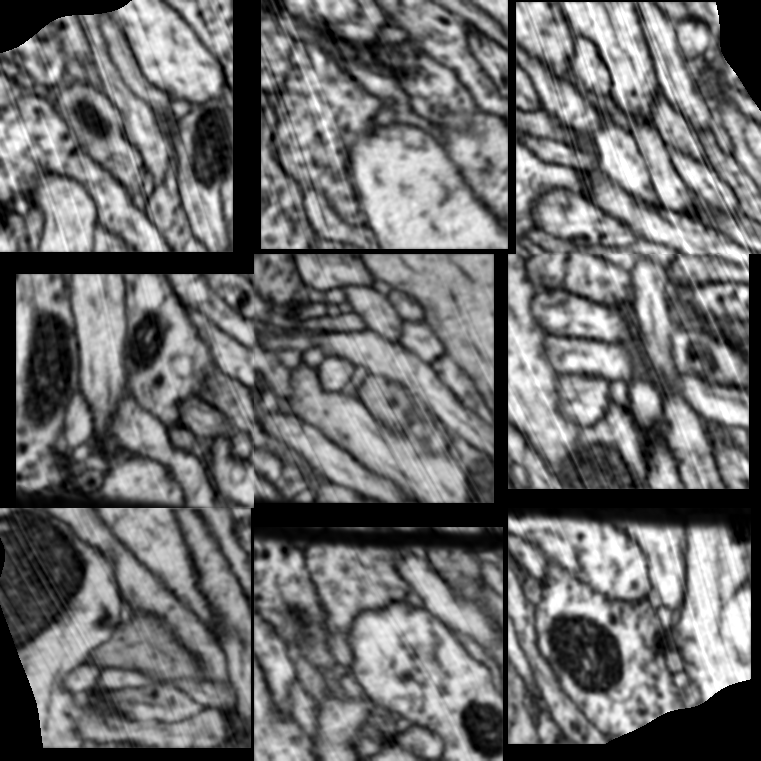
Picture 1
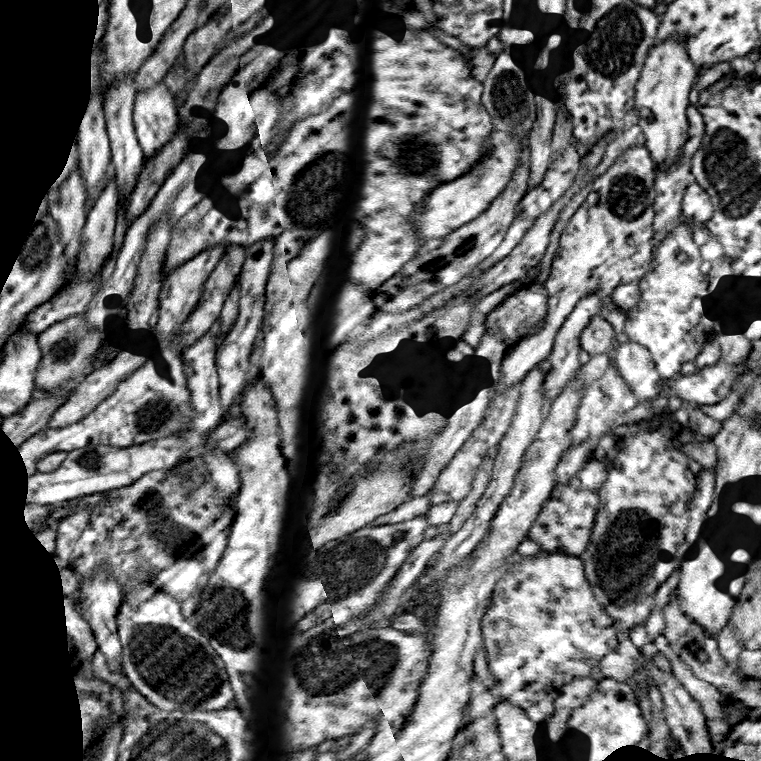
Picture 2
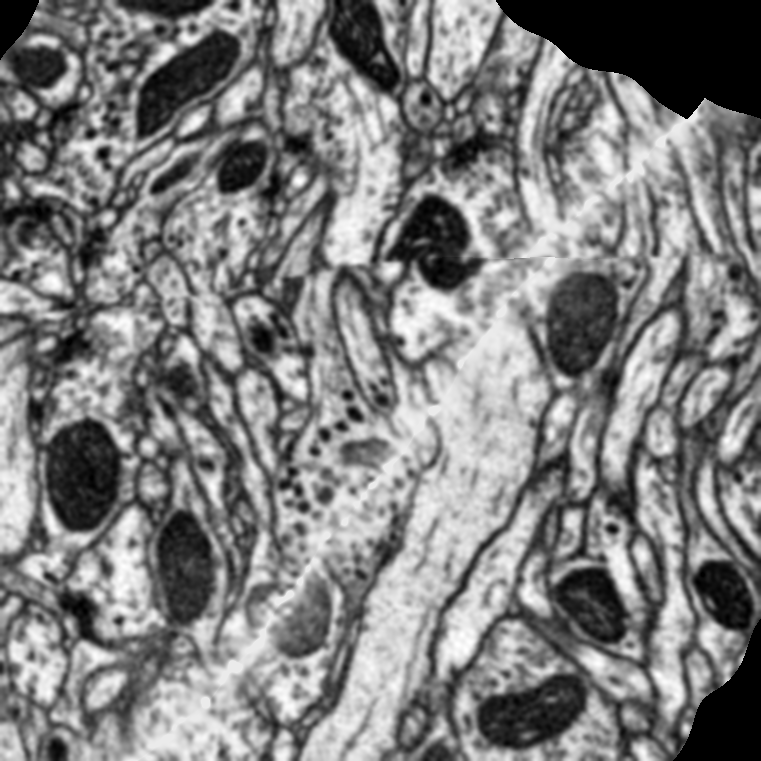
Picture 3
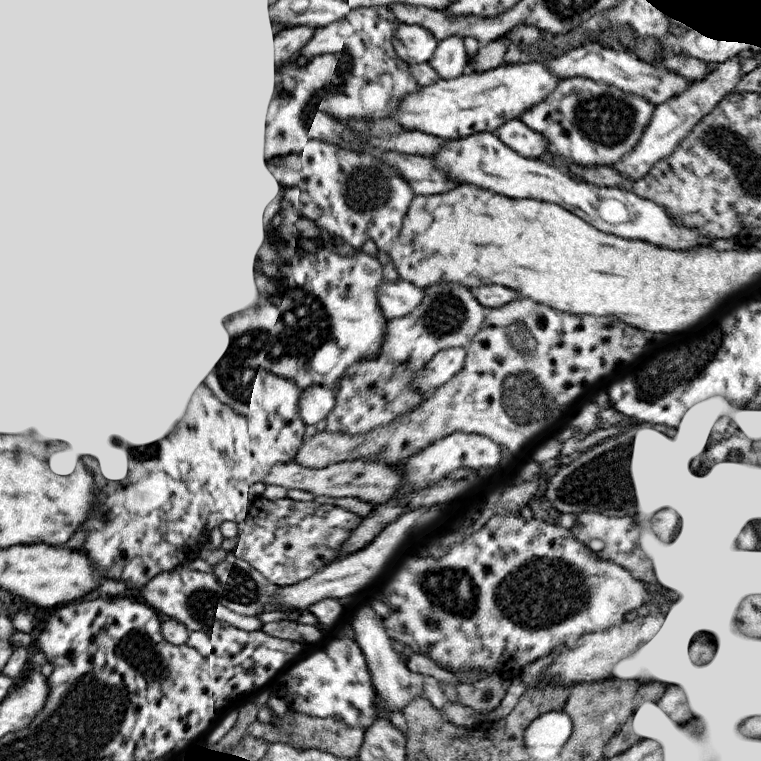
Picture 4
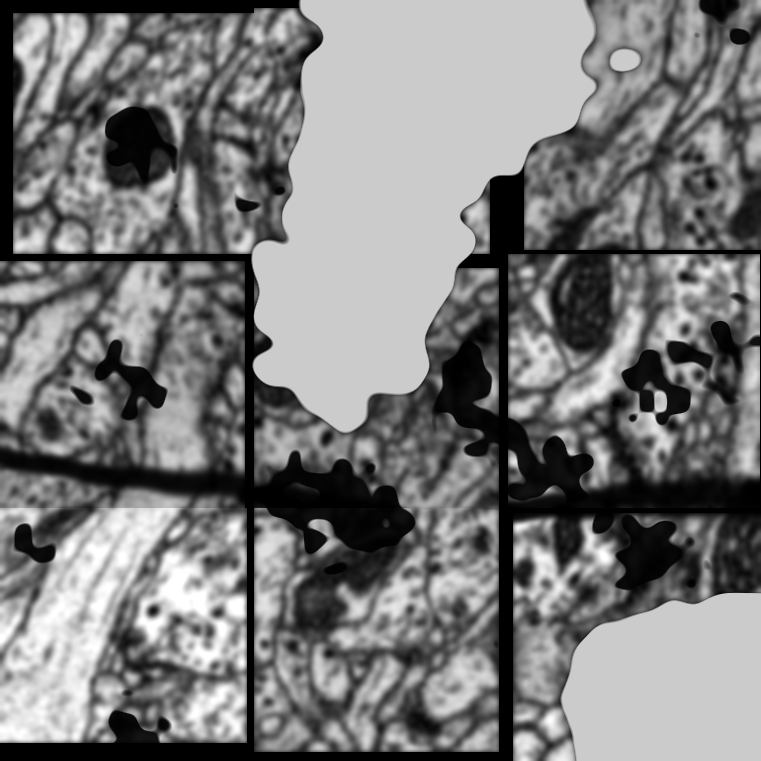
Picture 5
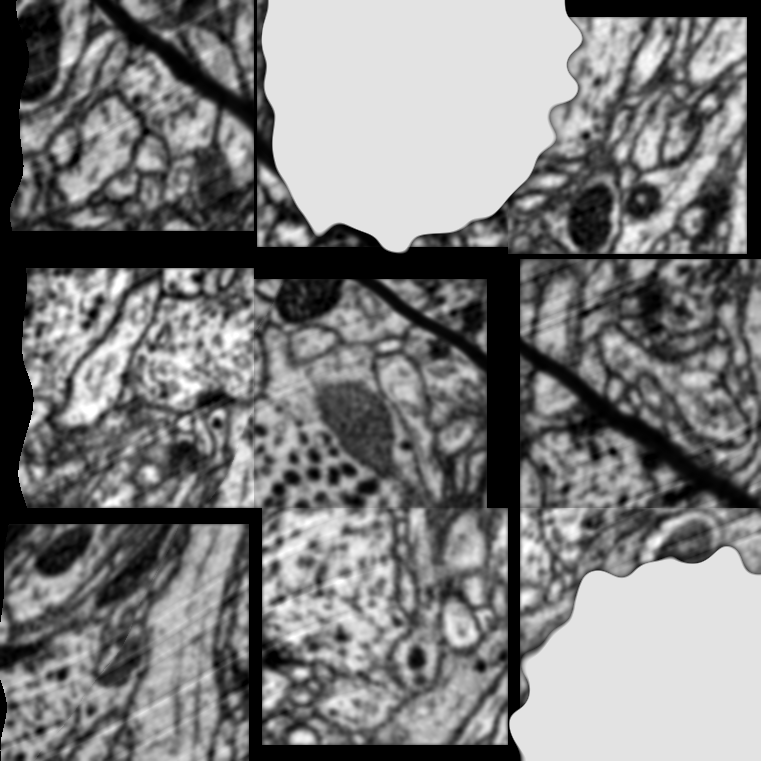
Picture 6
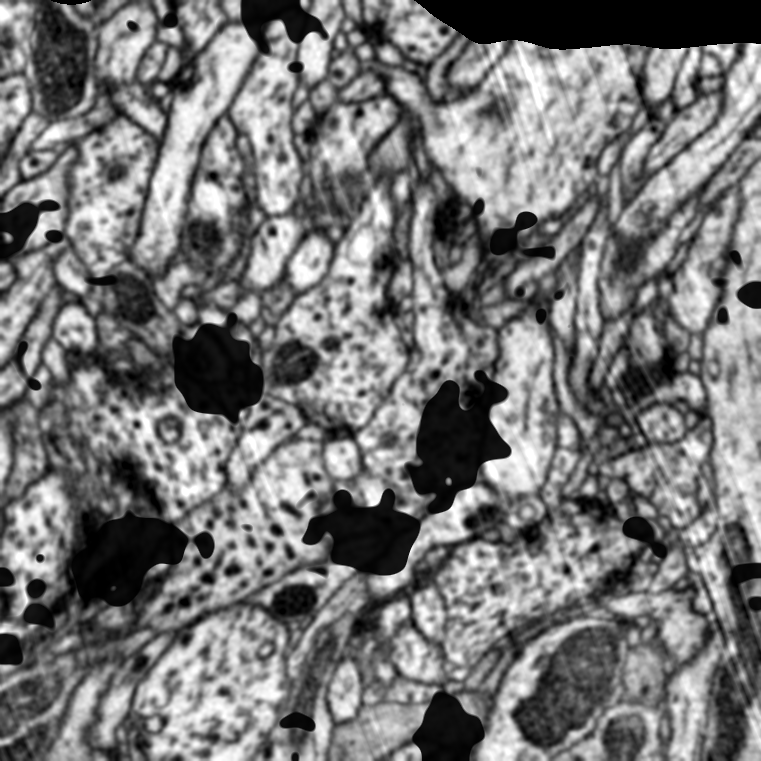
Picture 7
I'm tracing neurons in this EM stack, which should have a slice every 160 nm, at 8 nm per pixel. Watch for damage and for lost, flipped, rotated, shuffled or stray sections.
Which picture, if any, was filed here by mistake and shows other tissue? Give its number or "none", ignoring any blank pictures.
none

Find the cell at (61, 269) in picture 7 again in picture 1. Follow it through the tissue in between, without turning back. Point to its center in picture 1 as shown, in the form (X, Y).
(588, 66)

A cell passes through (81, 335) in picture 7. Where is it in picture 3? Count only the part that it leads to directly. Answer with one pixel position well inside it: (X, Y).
(569, 542)

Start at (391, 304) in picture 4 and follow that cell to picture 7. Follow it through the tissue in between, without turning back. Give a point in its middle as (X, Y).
(313, 259)

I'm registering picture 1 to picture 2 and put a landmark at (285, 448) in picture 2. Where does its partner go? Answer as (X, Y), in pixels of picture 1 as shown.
(579, 420)

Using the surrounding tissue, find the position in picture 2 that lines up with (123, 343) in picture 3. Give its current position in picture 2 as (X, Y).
(650, 407)

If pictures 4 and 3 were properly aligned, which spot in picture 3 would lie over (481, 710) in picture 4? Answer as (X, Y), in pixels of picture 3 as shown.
(2, 375)

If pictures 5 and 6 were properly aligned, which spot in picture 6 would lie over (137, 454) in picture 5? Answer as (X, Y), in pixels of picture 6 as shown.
(215, 384)

